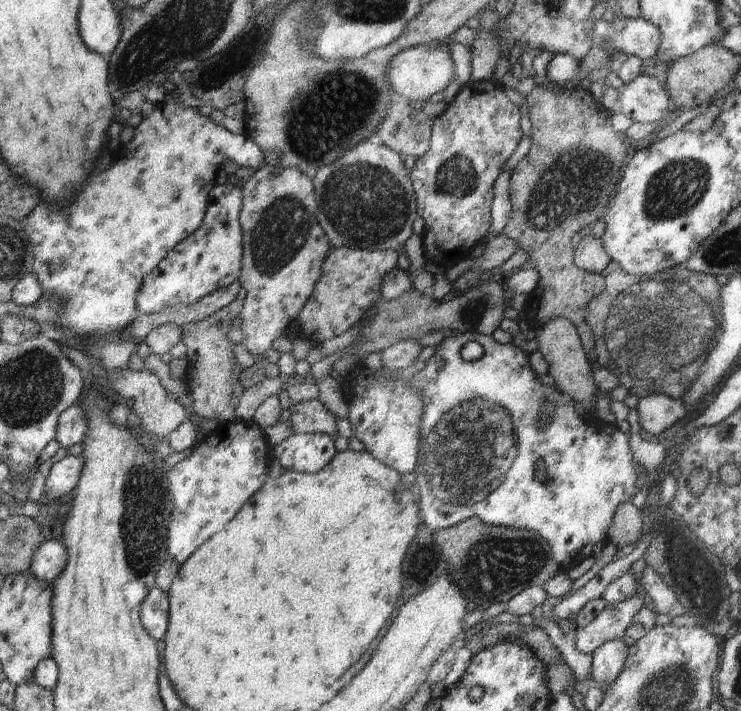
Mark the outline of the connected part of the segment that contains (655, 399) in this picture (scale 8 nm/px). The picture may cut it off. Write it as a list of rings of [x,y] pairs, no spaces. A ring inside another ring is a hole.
[[[664,393],[642,397],[637,408],[639,424],[647,437],[660,435],[687,413],[681,400]]]

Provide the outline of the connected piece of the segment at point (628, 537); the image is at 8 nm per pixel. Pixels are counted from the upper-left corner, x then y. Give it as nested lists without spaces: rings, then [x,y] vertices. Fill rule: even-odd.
[[[632,502],[621,504],[614,513],[612,524],[608,527],[608,542],[614,543],[618,549],[627,544],[638,542],[642,538],[642,524],[645,516]]]

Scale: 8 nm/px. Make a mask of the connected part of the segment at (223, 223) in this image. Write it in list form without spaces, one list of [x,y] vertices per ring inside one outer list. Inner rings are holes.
[[[226,183],[212,188],[200,228],[179,242],[141,282],[136,298],[136,310],[140,314],[151,315],[180,303],[190,304],[220,287],[238,282],[243,255],[239,221],[242,205],[240,187]]]

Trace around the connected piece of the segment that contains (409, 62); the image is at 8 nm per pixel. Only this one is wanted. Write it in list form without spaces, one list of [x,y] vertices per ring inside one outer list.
[[[418,45],[399,52],[387,68],[387,81],[394,96],[400,96],[412,104],[422,104],[430,96],[442,92],[454,80],[455,66],[448,48]]]

